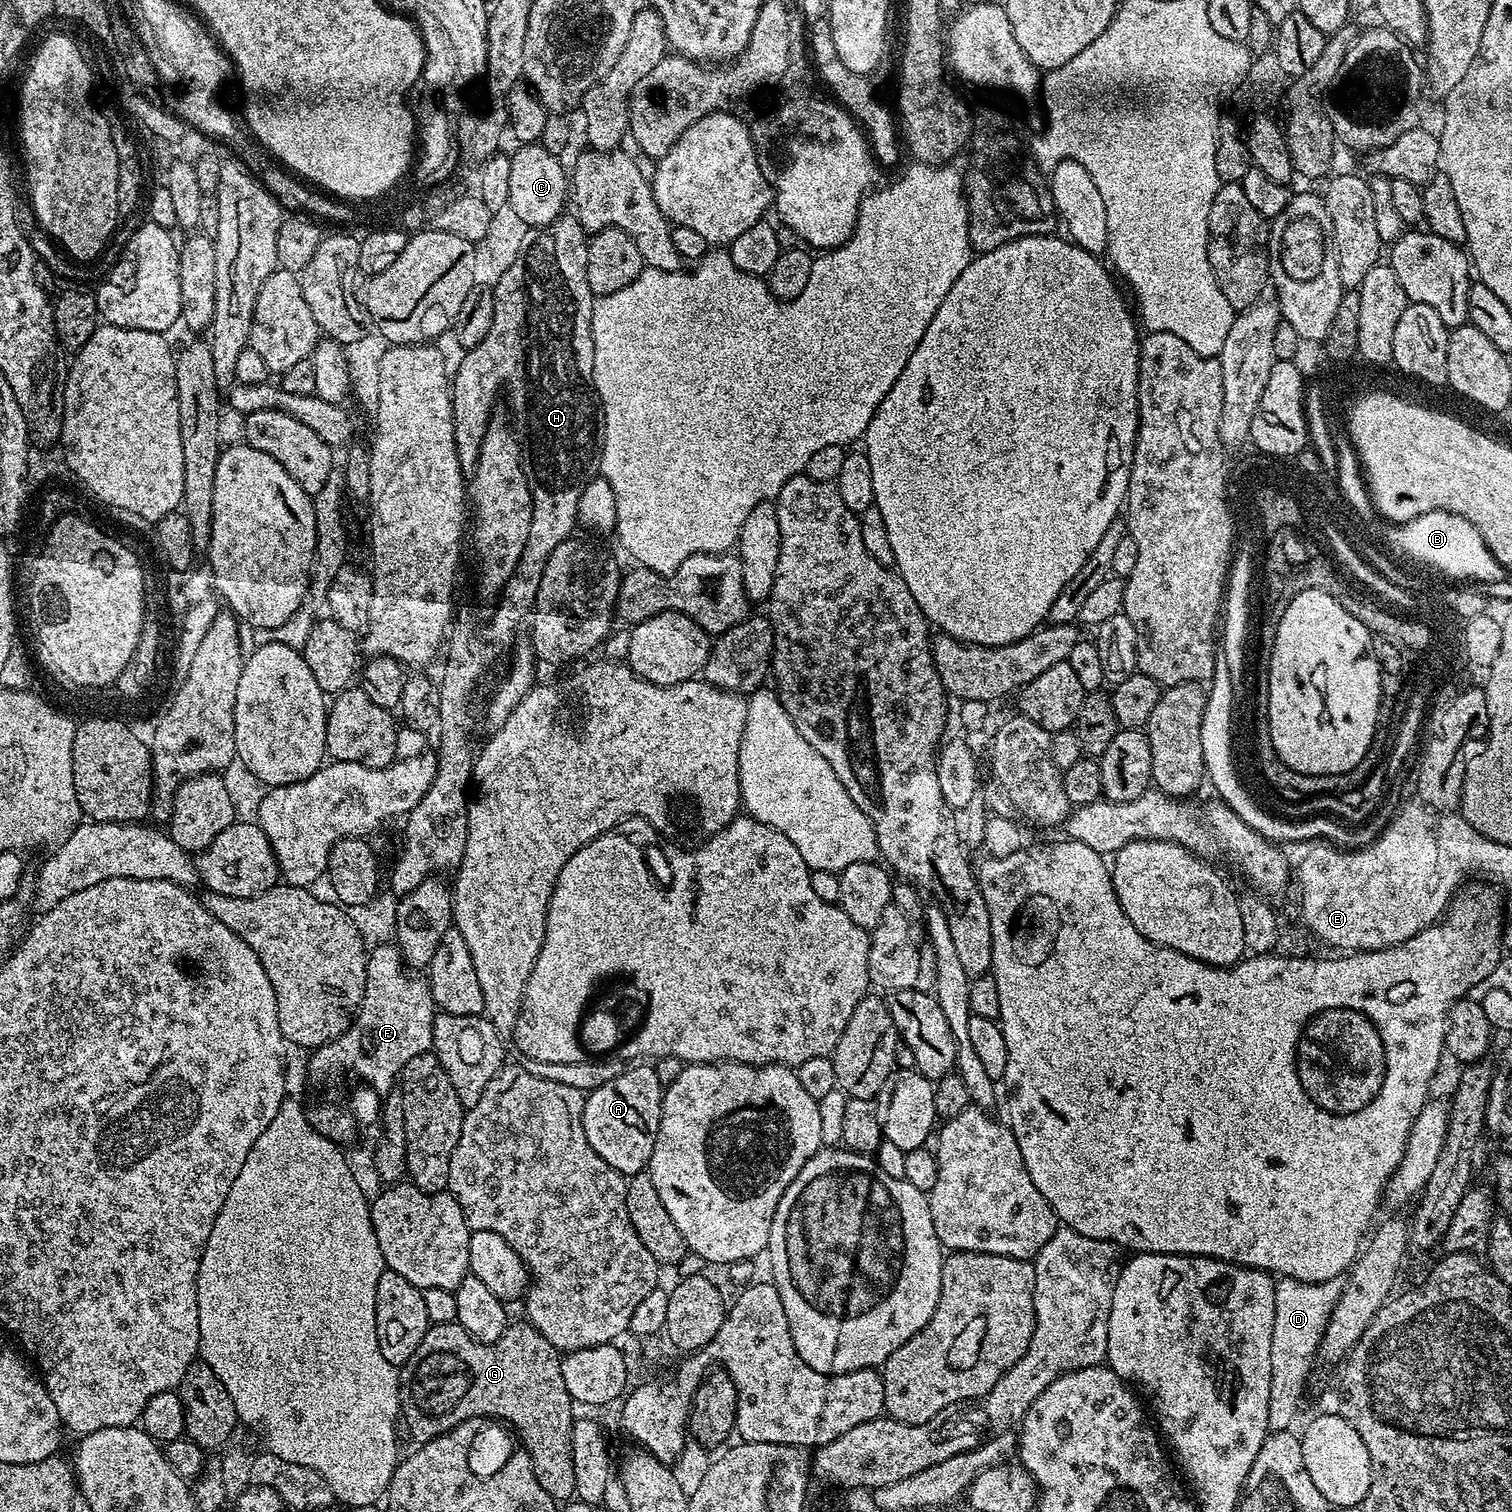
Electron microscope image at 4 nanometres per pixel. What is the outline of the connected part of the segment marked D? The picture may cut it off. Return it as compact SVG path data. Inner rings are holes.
M1279 1277L1274 1296L1274 1333L1270 1344L1270 1399L1267 1424L1271 1433L1289 1431L1296 1418L1312 1362L1319 1353L1321 1338L1341 1297L1343 1281L1336 1277L1322 1283L1303 1283Z

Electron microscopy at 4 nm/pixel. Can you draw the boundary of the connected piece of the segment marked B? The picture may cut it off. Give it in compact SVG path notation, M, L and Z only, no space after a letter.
M1428 511L1411 521L1401 523L1399 528L1400 532L1396 536L1396 540L1405 557L1410 556L1456 580L1476 580L1475 583L1481 584L1507 579L1507 569L1494 558L1493 552L1486 546L1485 540L1477 528L1460 515L1454 515L1453 512L1448 511Z

